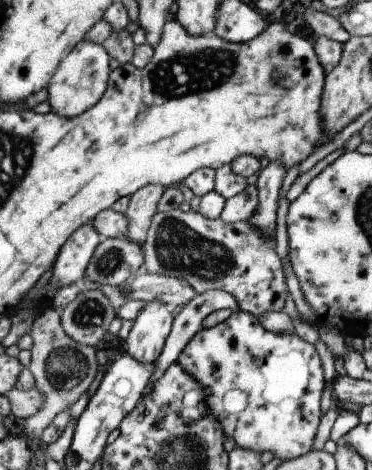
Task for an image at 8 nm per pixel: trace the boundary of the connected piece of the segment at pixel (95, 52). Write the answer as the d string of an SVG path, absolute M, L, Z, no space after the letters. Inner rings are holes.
M83 40L59 66L51 78L49 104L51 111L60 116L76 118L94 108L106 95L110 87L111 56L103 43Z

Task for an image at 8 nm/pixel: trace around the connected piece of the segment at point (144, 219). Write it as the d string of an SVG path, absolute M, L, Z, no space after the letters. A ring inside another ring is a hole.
M159 183L145 186L132 197L132 204L126 216L130 219L129 235L134 242L144 245L154 215L159 212L158 205L166 192L166 187Z

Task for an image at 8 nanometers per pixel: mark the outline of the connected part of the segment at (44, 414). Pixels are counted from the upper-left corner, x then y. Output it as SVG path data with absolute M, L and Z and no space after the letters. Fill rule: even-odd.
M55 308L43 311L36 316L30 334L34 340L34 344L31 350L32 360L29 369L35 378L36 388L44 397L44 404L36 415L25 419L21 430L23 430L27 436L40 440L41 436L43 436L43 429L47 428L61 412L71 410L71 408L86 394L87 390L89 390L89 386L91 386L93 380L95 380L95 374L97 374L97 366L99 366L99 364L97 364L97 350L95 350L94 347L77 343L66 334L62 324L61 311Z

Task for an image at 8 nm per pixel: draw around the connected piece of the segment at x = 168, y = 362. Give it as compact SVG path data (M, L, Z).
M207 290L207 292L196 294L193 300L184 305L173 320L173 328L171 328L171 334L169 334L170 339L167 340L166 347L156 362L157 369L146 394L150 393L157 380L160 380L165 372L174 363L178 362L179 356L189 345L189 342L201 330L204 330L203 320L211 312L226 308L233 309L235 306L239 308L235 296L219 290Z

